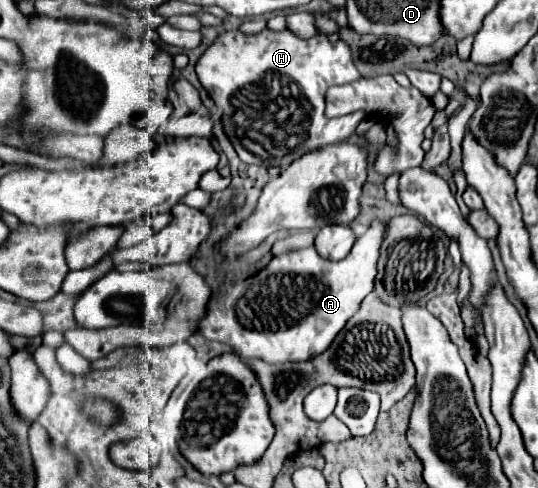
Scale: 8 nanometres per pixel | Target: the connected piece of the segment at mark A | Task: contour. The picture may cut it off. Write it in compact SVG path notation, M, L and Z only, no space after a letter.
M374 221L370 229L356 239L350 255L336 263L322 259L314 247L280 253L272 257L272 261L256 277L252 277L252 281L260 281L262 285L250 285L250 281L240 281L222 289L222 293L218 293L210 303L206 315L198 323L198 329L206 339L228 343L232 351L242 359L262 359L266 363L308 361L310 357L324 353L332 345L334 337L342 331L346 321L358 311L360 301L372 291L382 237L384 237L384 223Z

